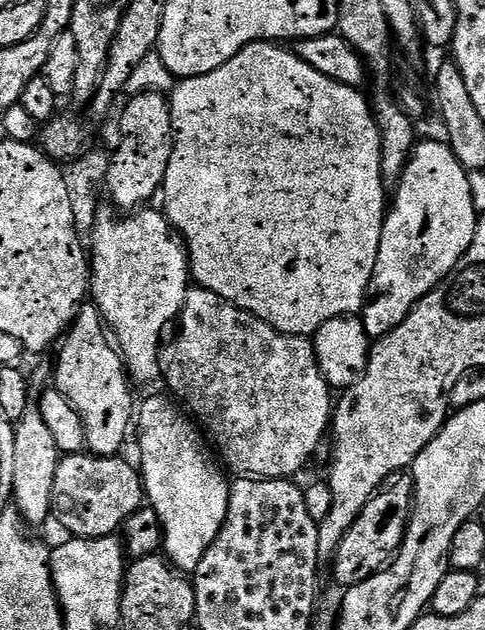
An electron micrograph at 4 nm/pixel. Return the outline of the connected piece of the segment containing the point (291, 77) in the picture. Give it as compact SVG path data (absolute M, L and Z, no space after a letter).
M269 41L259 43L248 43L238 55L232 55L224 65L217 67L213 71L208 71L205 75L196 75L190 79L182 79L176 85L173 95L171 94L171 106L173 109L173 152L171 161L167 165L167 173L163 184L165 191L165 207L163 214L169 220L172 230L177 231L185 238L184 246L187 248L187 258L189 260L189 270L191 279L196 286L205 287L211 293L223 297L228 303L233 303L239 310L251 313L257 319L262 319L267 325L271 325L275 330L283 332L284 335L299 335L302 337L312 336L320 329L325 322L341 316L356 316L358 312L366 306L367 295L365 299L365 290L372 284L375 279L375 272L379 266L379 256L381 255L381 235L385 232L385 221L387 218L387 199L385 203L385 187L381 184L383 172L381 169L381 131L377 128L377 121L373 118L371 103L368 98L364 99L362 93L356 87L348 87L342 83L337 83L331 77L311 69L302 61L300 54L284 51L284 46L274 45Z

